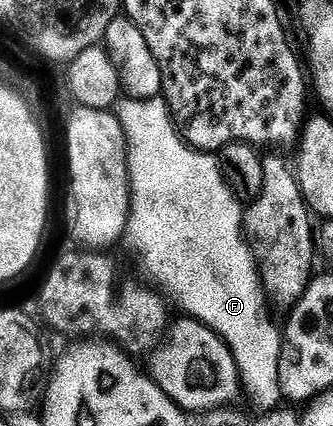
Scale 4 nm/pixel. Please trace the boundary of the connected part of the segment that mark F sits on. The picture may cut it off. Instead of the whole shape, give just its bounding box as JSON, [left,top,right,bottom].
[115,98,283,410]

